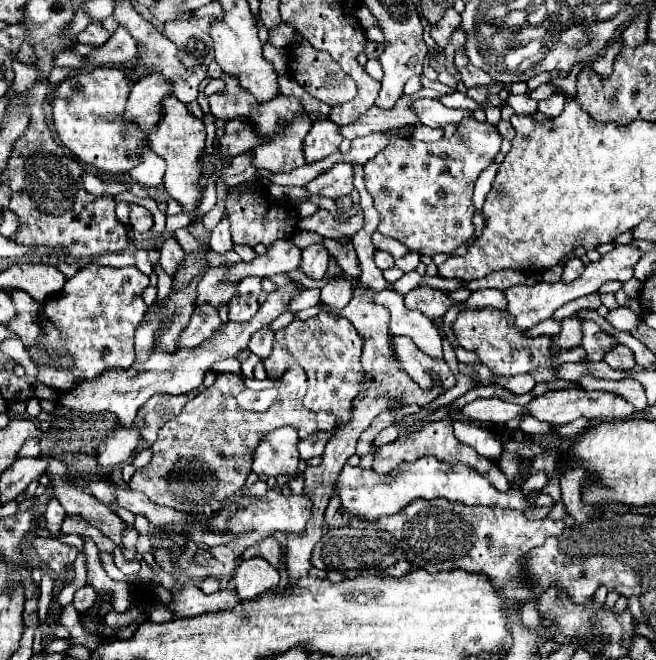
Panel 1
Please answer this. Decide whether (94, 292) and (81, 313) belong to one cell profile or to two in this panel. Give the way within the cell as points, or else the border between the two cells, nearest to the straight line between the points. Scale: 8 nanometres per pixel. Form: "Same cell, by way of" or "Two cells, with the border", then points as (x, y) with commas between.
Same cell, by way of (91, 307)

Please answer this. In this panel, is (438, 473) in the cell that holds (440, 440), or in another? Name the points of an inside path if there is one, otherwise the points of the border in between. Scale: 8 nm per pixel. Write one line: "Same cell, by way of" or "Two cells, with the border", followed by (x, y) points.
Two cells, with the border (399, 468), (403, 463), (413, 462), (426, 456), (433, 456), (441, 460), (441, 463), (449, 465), (461, 464), (475, 468), (478, 474)

